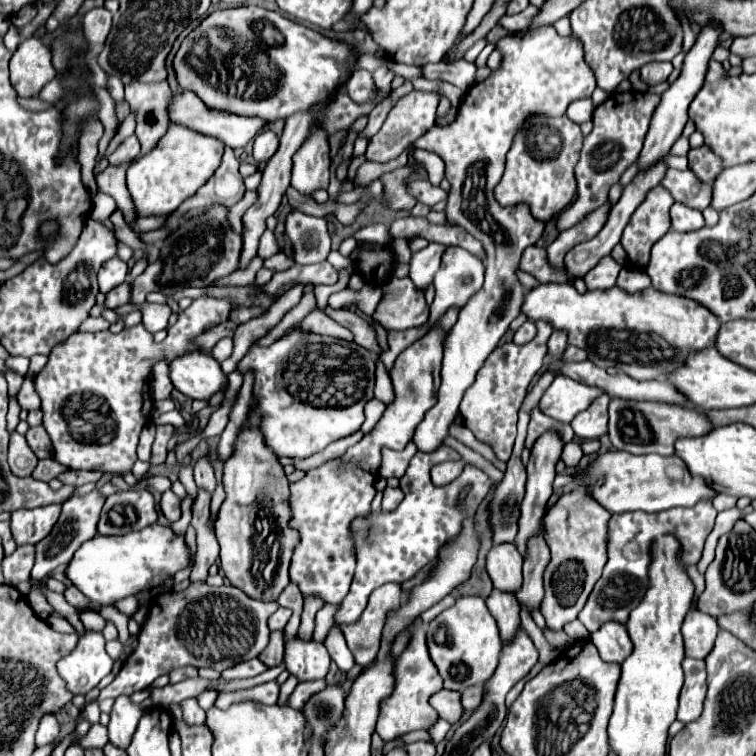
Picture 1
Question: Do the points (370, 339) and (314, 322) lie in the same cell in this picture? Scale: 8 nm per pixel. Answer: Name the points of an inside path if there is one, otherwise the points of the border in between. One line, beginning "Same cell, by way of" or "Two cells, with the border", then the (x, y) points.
Two cells, with the border (323, 310), (332, 319), (334, 319), (334, 321), (337, 321), (338, 323), (340, 323), (340, 325), (347, 327), (353, 333), (354, 341)

